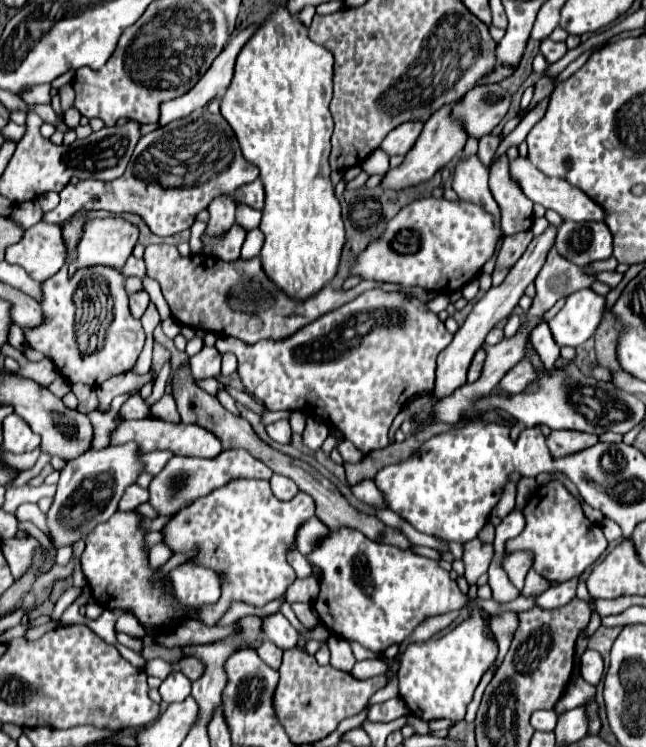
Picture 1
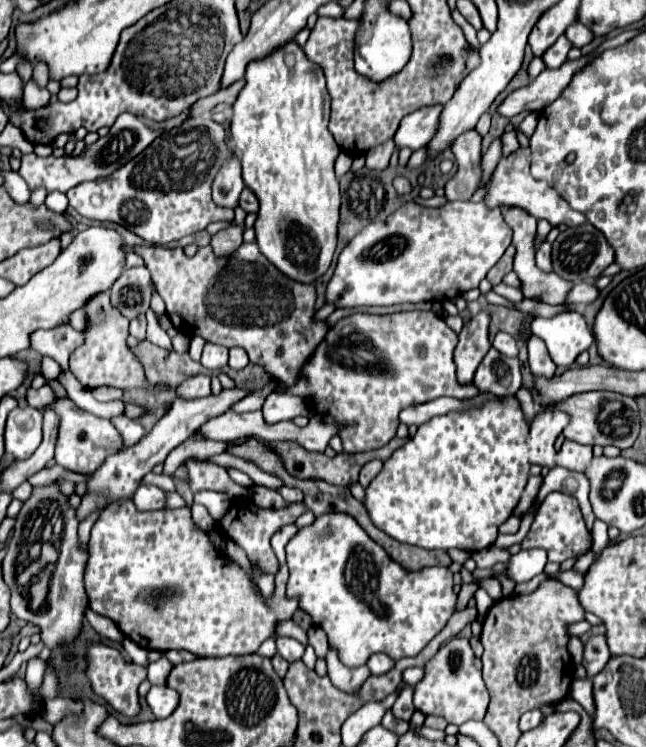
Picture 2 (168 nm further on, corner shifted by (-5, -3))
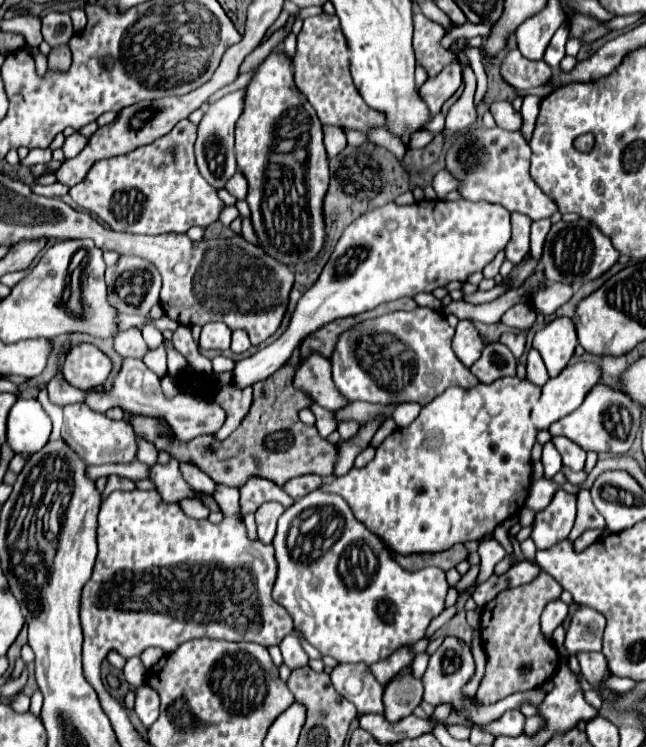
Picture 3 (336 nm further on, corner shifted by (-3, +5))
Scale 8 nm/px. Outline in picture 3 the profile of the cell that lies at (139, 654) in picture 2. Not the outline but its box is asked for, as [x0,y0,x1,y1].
[136,684,160,728]

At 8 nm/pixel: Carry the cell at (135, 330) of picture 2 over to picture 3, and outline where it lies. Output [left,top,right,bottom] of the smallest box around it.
[114,328,148,358]

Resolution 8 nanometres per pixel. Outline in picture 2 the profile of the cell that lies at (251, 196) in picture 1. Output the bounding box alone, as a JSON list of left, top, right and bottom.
[240,188,258,212]

